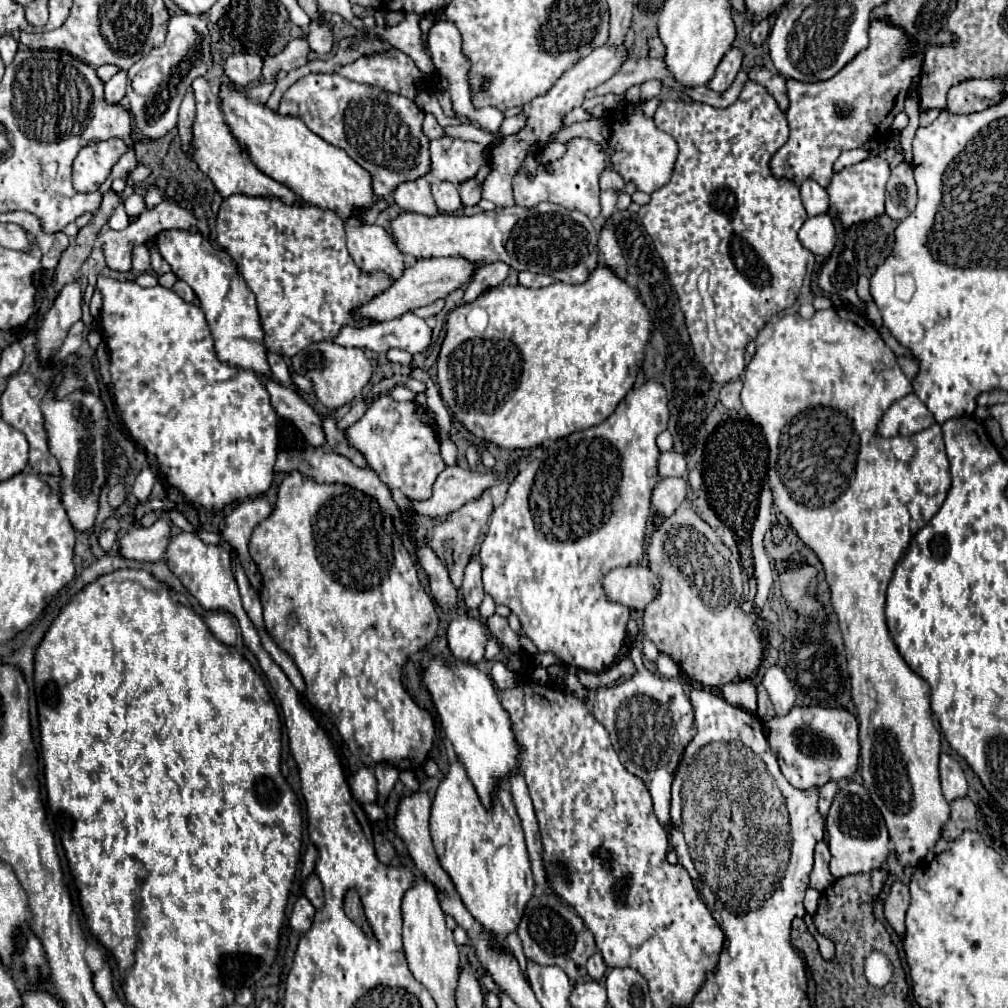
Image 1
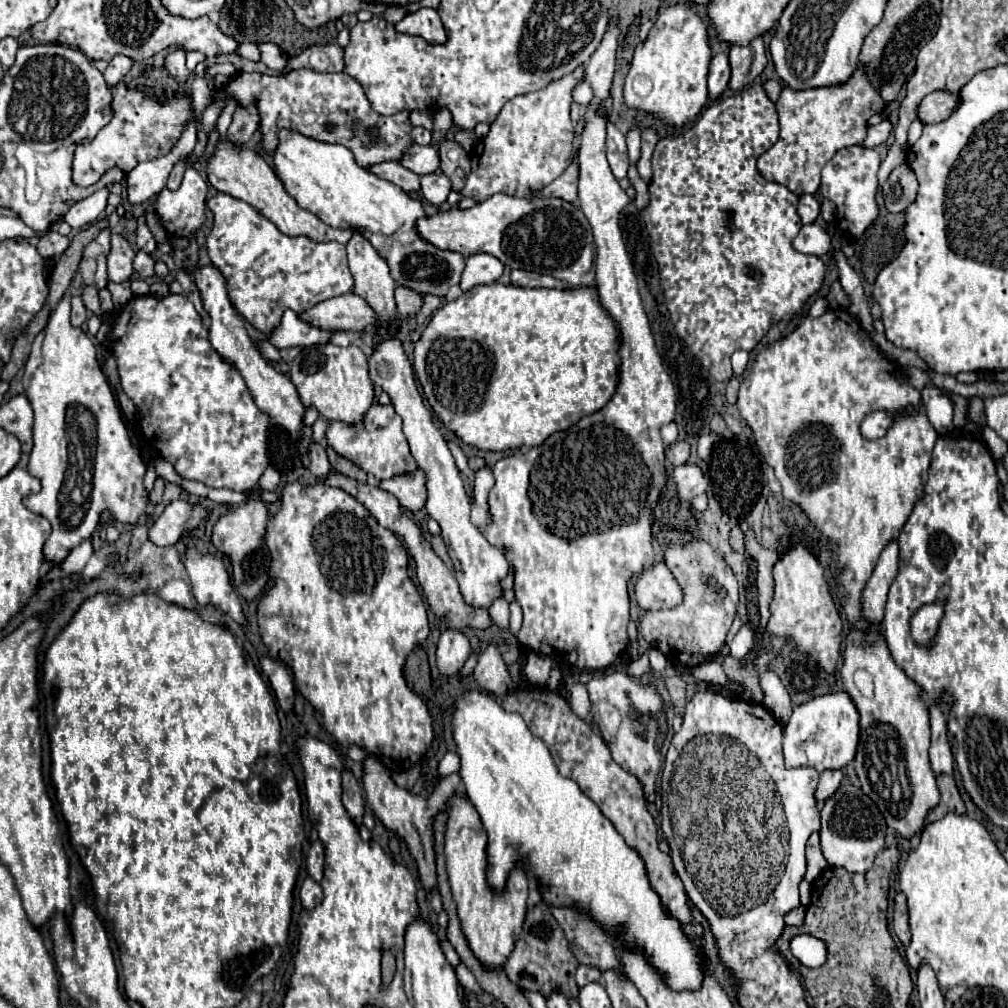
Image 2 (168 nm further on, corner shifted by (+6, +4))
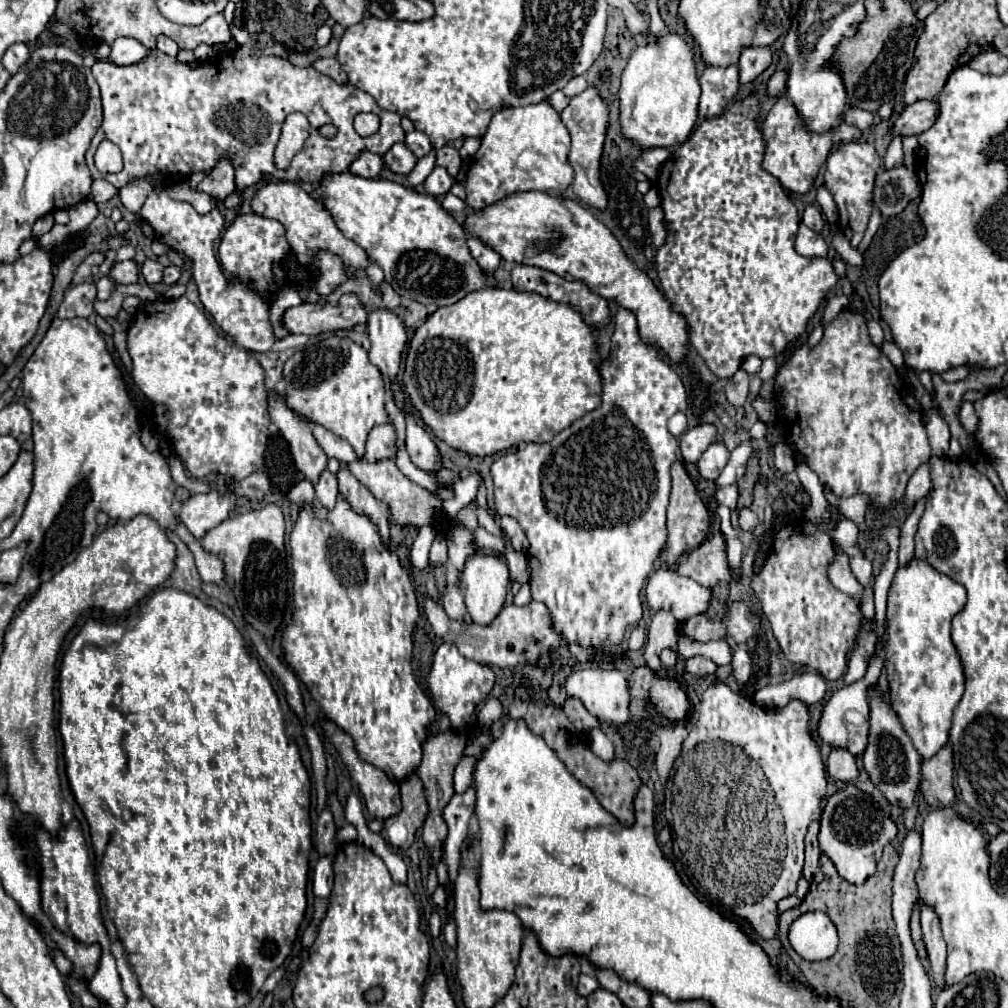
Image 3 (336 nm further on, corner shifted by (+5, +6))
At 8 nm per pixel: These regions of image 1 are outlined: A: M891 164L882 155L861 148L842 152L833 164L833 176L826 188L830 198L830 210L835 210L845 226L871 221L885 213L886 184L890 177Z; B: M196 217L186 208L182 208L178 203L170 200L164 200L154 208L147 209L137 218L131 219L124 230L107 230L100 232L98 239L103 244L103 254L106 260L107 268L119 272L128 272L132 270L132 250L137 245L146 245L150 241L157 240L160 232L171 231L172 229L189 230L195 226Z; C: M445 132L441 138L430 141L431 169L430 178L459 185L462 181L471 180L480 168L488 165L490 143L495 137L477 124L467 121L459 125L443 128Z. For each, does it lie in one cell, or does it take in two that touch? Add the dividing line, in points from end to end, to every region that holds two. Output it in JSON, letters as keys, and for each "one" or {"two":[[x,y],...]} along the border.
{"A":{"two":[[871,153],[857,163],[842,167],[834,173]]},"B":"one","C":{"two":[[444,135],[460,137],[469,141],[473,140],[489,146]]}}

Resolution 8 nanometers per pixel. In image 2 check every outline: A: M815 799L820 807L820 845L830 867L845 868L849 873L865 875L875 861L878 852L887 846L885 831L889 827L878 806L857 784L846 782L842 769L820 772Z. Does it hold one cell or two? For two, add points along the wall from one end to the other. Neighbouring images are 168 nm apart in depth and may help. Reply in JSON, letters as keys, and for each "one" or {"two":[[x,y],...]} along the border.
{"A":{"two":[[845,781],[832,794],[820,807]]}}

